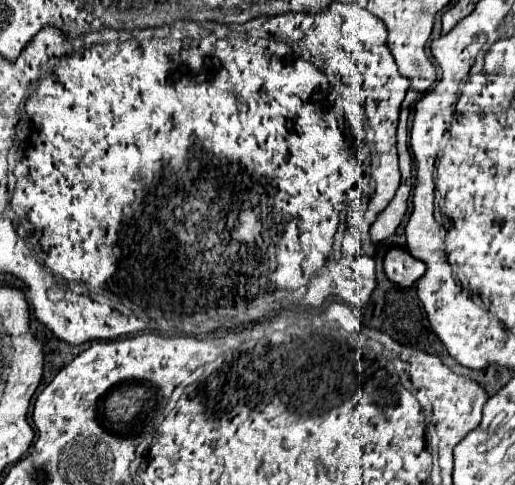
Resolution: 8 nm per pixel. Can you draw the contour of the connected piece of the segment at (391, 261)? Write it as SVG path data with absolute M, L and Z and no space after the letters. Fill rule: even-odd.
M399 245L387 249L383 263L385 263L387 277L401 287L413 285L425 273L425 263L415 259L405 247Z

